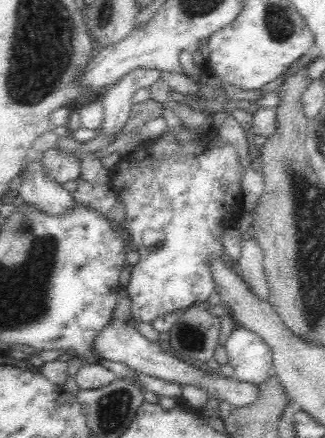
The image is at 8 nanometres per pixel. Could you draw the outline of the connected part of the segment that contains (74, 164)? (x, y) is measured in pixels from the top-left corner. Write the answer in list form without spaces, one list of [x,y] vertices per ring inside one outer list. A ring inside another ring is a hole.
[[[55,148],[44,152],[42,158],[47,177],[56,181],[61,187],[67,182],[79,179],[81,161],[76,156],[65,155]]]

